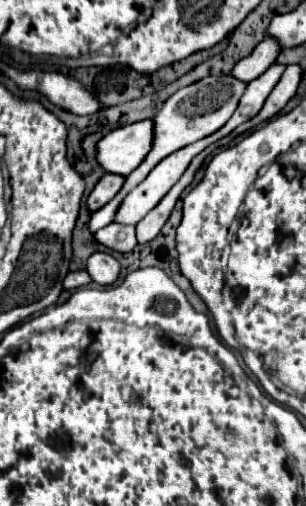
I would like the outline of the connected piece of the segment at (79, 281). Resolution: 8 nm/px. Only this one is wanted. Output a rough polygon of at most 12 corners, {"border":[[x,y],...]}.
{"border":[[72,271],[64,277],[64,289],[78,289],[92,283],[86,271]]}

